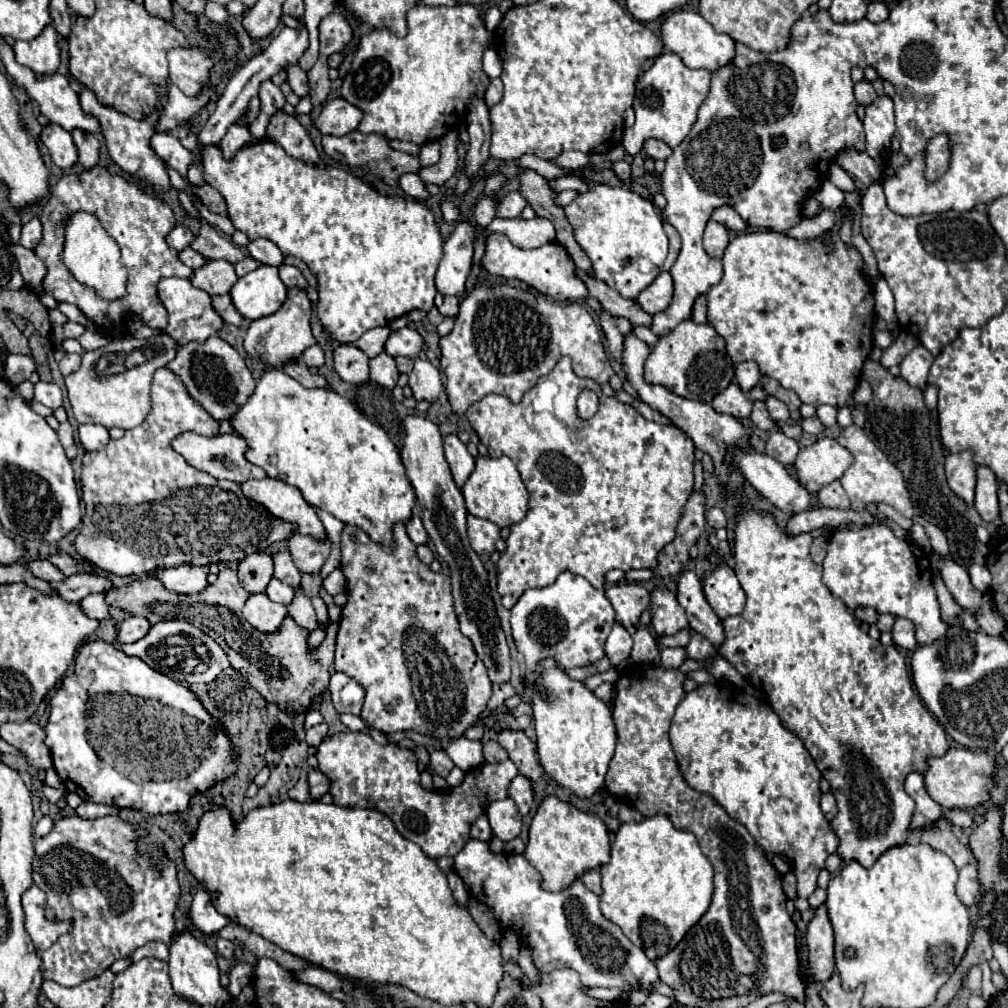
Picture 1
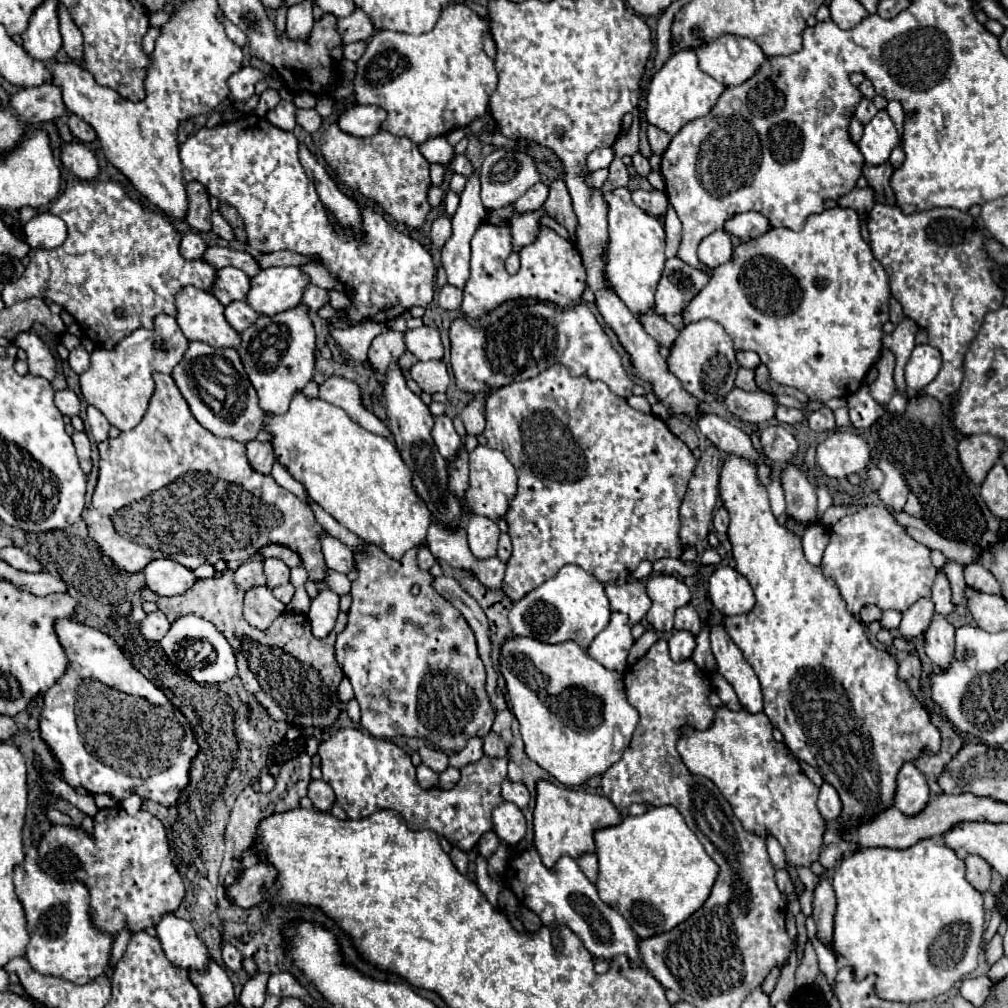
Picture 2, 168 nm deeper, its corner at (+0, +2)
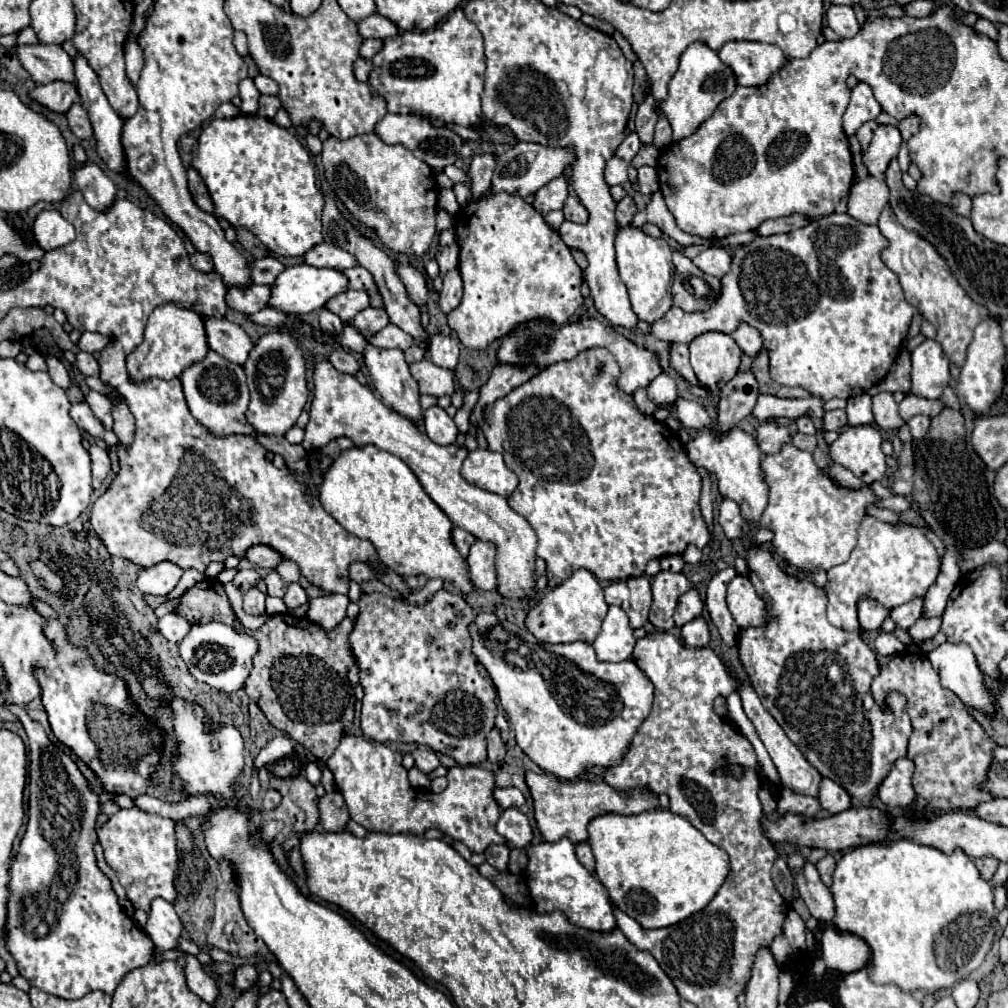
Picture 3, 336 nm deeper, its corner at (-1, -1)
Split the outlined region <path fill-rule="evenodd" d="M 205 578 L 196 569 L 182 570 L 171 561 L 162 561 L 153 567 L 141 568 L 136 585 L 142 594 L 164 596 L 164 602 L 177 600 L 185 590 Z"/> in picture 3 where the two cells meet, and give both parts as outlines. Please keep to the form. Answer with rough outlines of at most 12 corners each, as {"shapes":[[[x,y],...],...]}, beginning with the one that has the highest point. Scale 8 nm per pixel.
{"shapes":[[[171,561],[141,568],[142,594],[165,596],[184,570]],[[194,568],[184,570],[175,589],[164,596],[164,602],[177,600],[185,590],[204,578]]]}

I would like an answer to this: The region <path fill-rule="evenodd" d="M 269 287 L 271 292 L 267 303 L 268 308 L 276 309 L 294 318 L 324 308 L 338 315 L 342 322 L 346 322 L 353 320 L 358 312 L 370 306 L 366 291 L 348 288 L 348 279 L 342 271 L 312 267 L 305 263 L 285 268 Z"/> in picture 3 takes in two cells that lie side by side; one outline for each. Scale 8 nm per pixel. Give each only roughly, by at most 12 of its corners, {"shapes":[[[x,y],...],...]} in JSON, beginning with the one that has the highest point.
{"shapes":[[[300,263],[269,287],[268,308],[297,318],[348,290],[336,269]],[[366,291],[338,293],[324,304],[342,322],[370,306]]]}

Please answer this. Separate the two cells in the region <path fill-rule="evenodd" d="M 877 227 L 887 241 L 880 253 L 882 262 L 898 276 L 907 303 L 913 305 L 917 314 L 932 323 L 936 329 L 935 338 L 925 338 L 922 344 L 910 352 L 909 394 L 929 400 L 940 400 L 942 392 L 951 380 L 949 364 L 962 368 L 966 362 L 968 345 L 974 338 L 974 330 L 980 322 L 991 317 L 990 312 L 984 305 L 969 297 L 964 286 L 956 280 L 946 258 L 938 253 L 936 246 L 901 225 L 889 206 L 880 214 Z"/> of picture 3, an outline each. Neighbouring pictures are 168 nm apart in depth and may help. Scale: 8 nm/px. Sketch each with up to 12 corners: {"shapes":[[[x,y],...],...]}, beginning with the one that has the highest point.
{"shapes":[[[889,206],[882,262],[907,303],[962,368],[988,308],[969,297],[936,246]],[[935,338],[910,354],[909,394],[940,400],[951,380]]]}

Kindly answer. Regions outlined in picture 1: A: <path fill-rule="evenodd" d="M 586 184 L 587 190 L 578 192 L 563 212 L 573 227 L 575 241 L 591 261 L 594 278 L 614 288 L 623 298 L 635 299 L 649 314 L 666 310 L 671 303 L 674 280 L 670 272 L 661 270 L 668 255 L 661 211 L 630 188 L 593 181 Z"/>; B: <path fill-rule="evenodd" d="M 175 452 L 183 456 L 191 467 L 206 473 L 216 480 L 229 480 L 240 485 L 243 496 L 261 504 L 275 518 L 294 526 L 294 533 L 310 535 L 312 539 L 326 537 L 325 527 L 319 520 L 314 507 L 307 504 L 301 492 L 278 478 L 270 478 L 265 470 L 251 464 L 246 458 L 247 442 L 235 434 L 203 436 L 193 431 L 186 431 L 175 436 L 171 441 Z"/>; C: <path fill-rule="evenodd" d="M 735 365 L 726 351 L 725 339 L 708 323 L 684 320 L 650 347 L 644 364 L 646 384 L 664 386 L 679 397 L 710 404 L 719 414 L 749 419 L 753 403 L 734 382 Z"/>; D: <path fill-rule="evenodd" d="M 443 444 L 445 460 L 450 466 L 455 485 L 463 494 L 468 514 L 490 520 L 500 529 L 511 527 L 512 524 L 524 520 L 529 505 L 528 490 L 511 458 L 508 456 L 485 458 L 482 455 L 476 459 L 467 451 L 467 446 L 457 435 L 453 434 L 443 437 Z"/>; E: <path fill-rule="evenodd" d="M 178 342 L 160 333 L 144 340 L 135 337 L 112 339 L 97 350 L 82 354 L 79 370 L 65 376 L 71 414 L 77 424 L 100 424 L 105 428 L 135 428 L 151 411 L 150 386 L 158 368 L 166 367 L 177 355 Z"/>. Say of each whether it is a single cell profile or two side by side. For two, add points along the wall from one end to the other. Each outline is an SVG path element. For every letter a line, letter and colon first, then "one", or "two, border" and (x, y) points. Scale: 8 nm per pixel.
A: two, border (661, 272), (647, 285), (635, 298)
B: two, border (267, 476), (246, 479), (240, 485)
C: two, border (733, 381), (722, 389), (710, 403)
D: two, border (476, 459), (474, 468), (460, 489)
E: one

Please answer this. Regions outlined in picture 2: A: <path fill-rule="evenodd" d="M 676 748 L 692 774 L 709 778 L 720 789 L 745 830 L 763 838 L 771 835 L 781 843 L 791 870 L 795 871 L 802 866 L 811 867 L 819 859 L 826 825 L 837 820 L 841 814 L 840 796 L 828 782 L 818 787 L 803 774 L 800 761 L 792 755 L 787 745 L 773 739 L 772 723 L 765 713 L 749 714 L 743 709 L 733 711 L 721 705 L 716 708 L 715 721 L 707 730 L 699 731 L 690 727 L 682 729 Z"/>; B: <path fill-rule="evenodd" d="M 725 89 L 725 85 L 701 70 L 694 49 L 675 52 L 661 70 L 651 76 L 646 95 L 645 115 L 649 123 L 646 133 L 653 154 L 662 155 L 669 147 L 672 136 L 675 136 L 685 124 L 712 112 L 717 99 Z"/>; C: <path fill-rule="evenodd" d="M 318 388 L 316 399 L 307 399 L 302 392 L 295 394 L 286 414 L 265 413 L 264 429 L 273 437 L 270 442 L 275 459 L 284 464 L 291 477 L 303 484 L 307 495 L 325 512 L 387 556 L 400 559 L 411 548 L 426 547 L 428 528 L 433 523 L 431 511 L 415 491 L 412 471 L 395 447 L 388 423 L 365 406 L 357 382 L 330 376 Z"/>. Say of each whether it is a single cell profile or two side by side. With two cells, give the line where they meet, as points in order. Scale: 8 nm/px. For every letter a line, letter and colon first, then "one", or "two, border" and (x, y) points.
A: two, border (820, 787), (817, 794), (816, 808), (827, 823)
B: two, border (649, 124), (656, 125), (672, 135)
C: two, border (318, 399), (329, 401), (340, 407), (361, 426), (373, 433), (391, 439)

